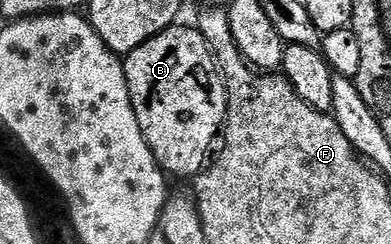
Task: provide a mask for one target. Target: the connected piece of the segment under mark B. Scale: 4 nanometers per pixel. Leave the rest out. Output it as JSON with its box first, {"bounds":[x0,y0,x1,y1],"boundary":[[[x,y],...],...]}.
{"bounds":[123,25,228,180],"boundary":[[[180,25],[167,26],[134,48],[123,64],[134,116],[138,116],[138,128],[142,128],[156,163],[165,175],[192,180],[205,169],[204,157],[228,116],[228,89],[199,29]]]}

